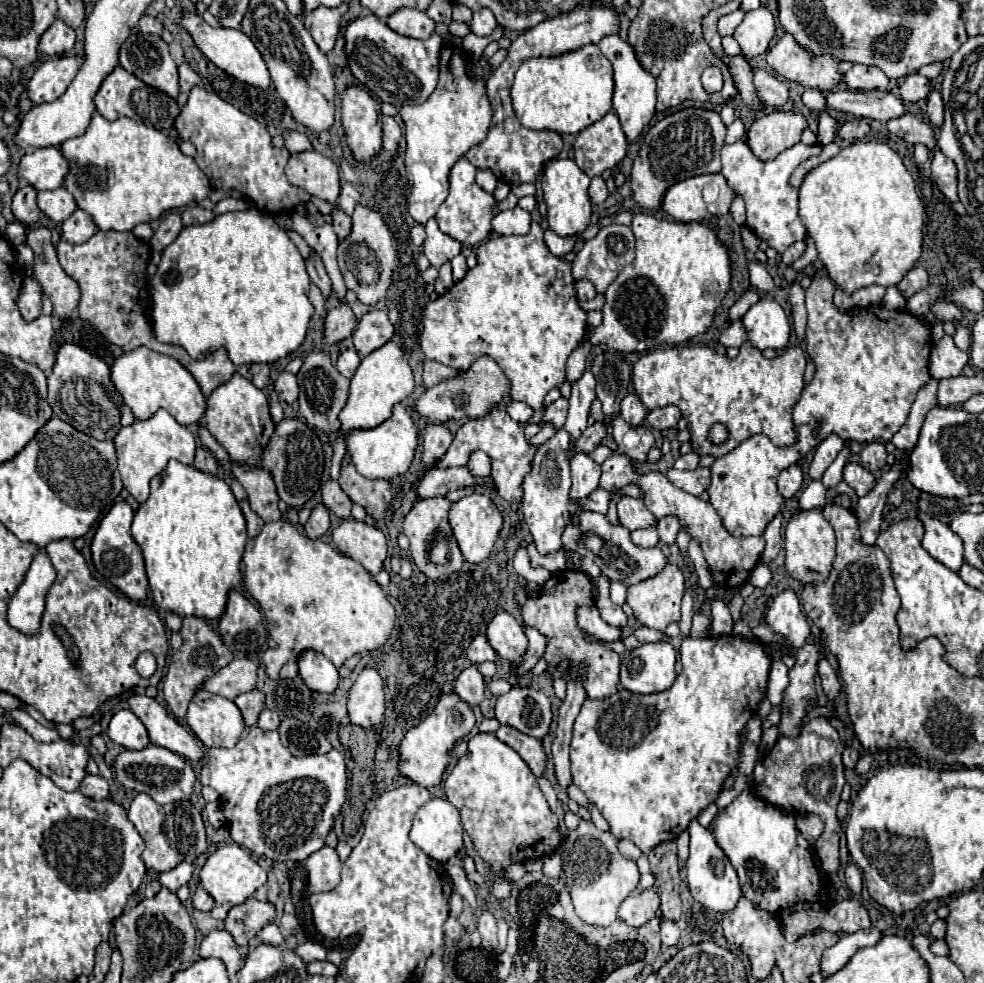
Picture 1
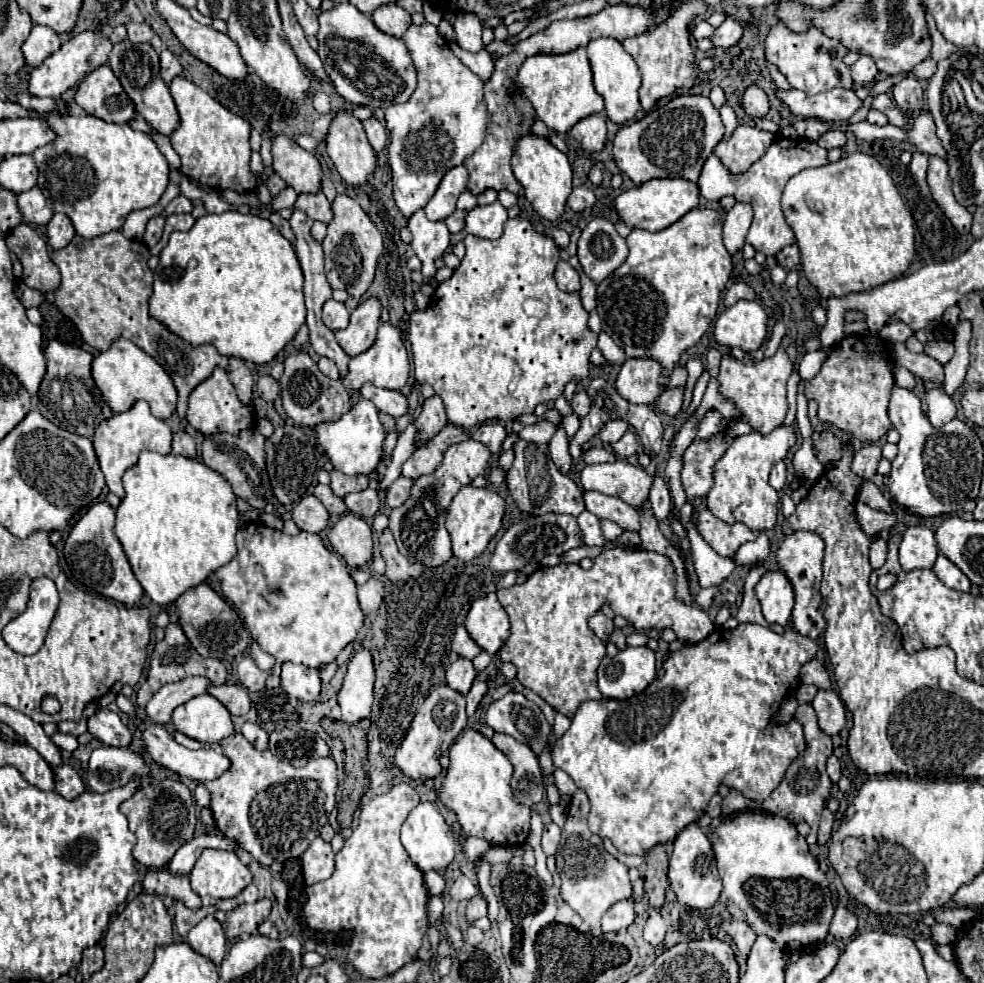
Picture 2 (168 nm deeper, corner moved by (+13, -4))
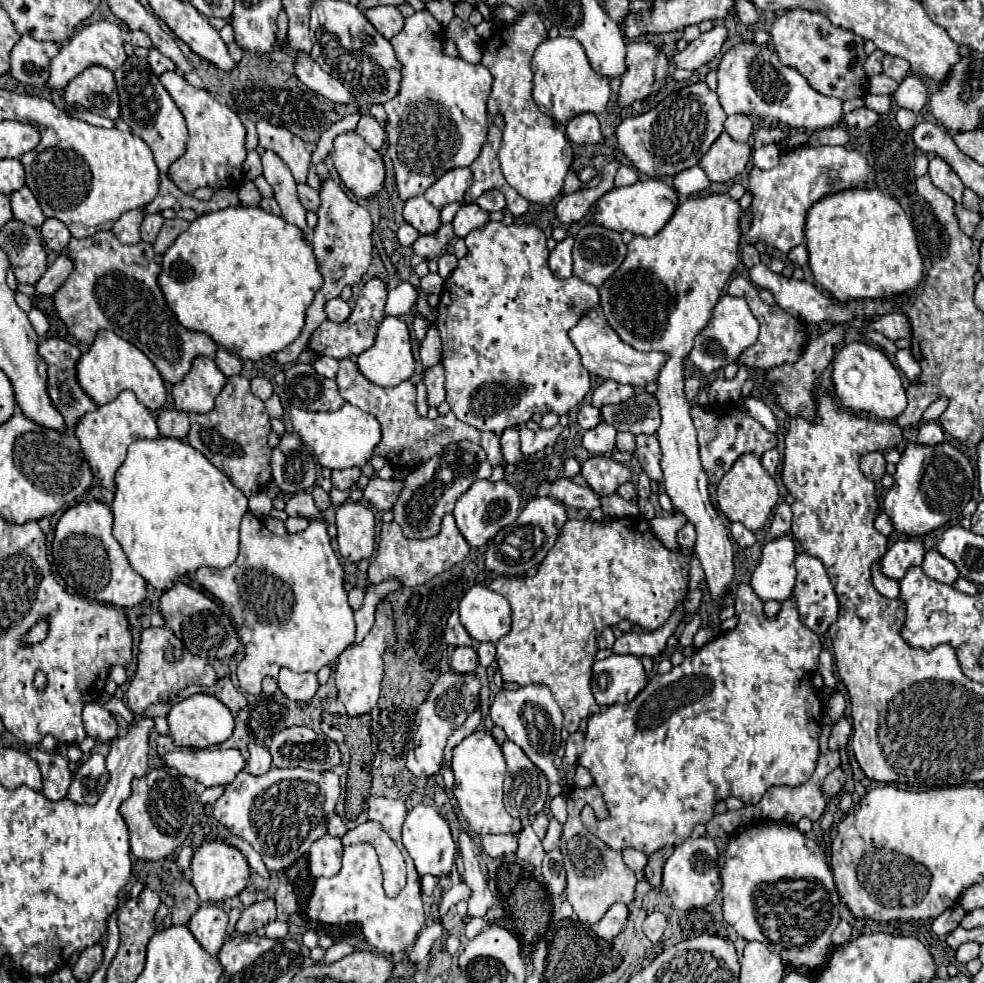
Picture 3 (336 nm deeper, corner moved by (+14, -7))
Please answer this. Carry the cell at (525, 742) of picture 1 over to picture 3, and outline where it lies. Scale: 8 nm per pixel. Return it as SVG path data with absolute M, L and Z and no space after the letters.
M511 741L501 745L507 759L507 773L503 785L503 803L511 817L525 819L545 809L547 779L539 767Z

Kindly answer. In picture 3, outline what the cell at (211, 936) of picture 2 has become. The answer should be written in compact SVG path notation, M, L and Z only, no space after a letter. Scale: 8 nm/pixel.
M203 905L189 921L189 931L193 937L201 943L205 951L211 955L217 955L223 941L225 941L225 929L229 923L227 911L223 911L217 905Z

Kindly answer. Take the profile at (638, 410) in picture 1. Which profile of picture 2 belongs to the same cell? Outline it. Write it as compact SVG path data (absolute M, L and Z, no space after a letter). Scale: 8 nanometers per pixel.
M610 420L608 424L604 424L598 436L602 438L602 442L612 444L612 442L618 442L626 434L626 430L628 430L628 424L624 420Z

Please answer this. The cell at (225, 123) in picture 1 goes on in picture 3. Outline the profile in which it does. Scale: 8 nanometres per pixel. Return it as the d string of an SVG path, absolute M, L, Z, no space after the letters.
M165 71L165 75L159 79L173 97L175 105L181 109L189 127L187 153L171 165L173 183L185 193L193 193L197 187L239 187L243 179L241 165L245 161L245 127L237 113L233 113L225 103L217 101L207 91L187 83L185 77L177 75L175 71Z

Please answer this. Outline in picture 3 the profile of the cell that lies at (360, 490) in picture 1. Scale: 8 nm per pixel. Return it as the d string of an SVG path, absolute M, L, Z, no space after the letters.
M349 467L349 469L333 471L331 481L333 481L333 487L337 487L337 489L349 489L349 487L353 487L357 483L359 477L361 477L359 467Z

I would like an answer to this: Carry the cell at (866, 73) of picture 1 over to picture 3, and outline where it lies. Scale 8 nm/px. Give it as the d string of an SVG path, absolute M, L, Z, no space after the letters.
M875 49L869 57L867 57L867 63L865 63L865 73L867 77L873 77L877 73L881 73L881 59L885 57L885 53L881 49Z

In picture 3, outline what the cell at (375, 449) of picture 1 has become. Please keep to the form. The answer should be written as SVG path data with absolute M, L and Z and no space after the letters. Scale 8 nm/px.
M345 403L339 411L329 411L329 413L301 411L299 407L289 405L289 417L293 421L295 433L311 447L317 461L331 471L347 467L363 467L371 459L375 445L381 441L379 421L371 413L351 403Z

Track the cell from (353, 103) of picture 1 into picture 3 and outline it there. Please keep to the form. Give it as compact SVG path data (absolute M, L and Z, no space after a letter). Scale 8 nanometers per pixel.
M345 133L335 139L333 163L341 181L355 193L355 197L367 199L383 189L383 159L357 133Z

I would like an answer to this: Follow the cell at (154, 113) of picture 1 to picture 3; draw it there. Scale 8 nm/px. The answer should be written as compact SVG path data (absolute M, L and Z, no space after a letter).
M99 65L87 67L77 79L71 79L63 89L63 99L75 109L87 109L107 119L119 117L119 97L113 73Z

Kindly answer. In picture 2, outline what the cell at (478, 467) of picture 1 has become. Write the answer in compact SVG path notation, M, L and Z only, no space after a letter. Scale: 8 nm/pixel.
M466 440L446 450L444 462L436 468L434 474L416 478L410 498L400 508L394 508L390 514L388 528L394 534L394 540L402 556L406 556L408 560L414 560L416 564L428 566L428 568L438 568L452 558L450 534L444 528L446 508L462 486L470 484L476 476L486 476L488 460L490 460L490 450L484 444Z

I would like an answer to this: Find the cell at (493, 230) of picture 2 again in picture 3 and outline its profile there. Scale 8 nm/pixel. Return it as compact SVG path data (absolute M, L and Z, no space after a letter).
M463 203L451 221L457 237L465 237L469 231L483 227L485 223L489 223L489 213L483 211L477 203Z

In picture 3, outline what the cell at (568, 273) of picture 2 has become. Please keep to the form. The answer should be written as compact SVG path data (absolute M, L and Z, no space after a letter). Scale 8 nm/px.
M567 235L563 241L557 243L557 247L549 253L549 267L559 279L571 277L573 269L573 259L571 259L571 249L573 249L573 237Z

